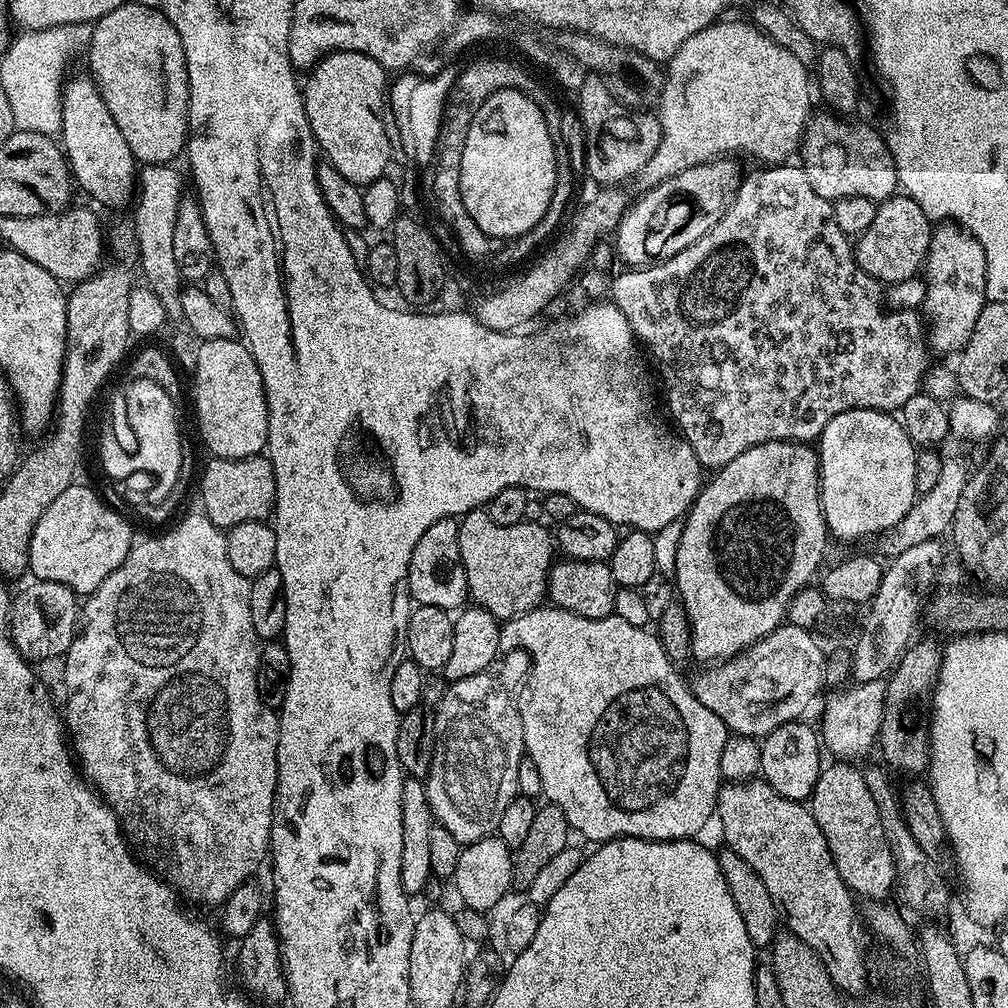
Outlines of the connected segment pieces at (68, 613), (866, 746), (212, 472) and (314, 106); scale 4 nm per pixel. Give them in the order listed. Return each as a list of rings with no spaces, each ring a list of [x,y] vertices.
[[[36,580],[29,588],[15,593],[10,617],[10,631],[14,646],[24,659],[59,661],[70,650],[82,624],[82,604],[77,593],[64,584],[49,580]]]
[[[884,680],[865,684],[853,683],[843,690],[833,691],[832,697],[825,702],[824,713],[820,716],[820,724],[818,723],[818,732],[822,737],[823,747],[827,751],[829,748],[836,755],[833,757],[837,761],[859,761],[859,756],[864,756],[871,748],[873,751],[877,747],[886,702],[884,686]]]
[[[261,454],[258,456],[251,456],[250,458],[212,458],[209,459],[209,464],[205,466],[204,473],[199,473],[198,484],[200,480],[200,504],[203,515],[210,518],[210,522],[214,522],[214,526],[218,526],[222,530],[227,530],[238,526],[242,522],[254,522],[255,520],[267,521],[273,515],[276,506],[276,483],[274,482],[274,470],[272,464],[269,462],[267,455]]]
[[[330,52],[321,55],[307,76],[308,81],[302,84],[304,113],[323,159],[357,186],[367,186],[383,177],[392,160],[392,144],[380,117],[386,112],[384,67],[366,54]]]

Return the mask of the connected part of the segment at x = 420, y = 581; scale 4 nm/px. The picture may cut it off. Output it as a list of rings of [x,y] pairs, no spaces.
[[[449,518],[434,522],[422,538],[418,538],[418,546],[414,546],[414,554],[408,567],[408,594],[417,605],[438,606],[445,610],[460,610],[469,599],[466,570],[462,570],[462,554],[458,554],[459,523]]]

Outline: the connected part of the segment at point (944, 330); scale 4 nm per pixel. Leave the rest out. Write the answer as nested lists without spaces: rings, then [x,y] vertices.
[[[946,222],[933,231],[924,267],[925,296],[922,305],[928,321],[926,332],[929,347],[936,353],[959,353],[969,341],[984,305],[987,304],[985,290],[988,263],[985,250],[972,233],[960,225]]]

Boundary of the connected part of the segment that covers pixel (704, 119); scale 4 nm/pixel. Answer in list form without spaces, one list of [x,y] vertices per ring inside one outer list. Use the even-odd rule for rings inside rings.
[[[717,19],[710,26],[698,30],[696,34],[686,38],[686,42],[682,42],[682,46],[672,56],[671,60],[667,61],[666,71],[663,73],[663,88],[660,89],[658,97],[658,107],[660,106],[660,112],[658,111],[660,141],[650,158],[650,162],[646,162],[644,171],[639,173],[638,181],[640,180],[641,189],[655,188],[656,185],[661,184],[666,178],[676,176],[682,170],[688,170],[690,166],[696,166],[707,160],[728,158],[736,154],[732,152],[745,152],[746,155],[753,156],[756,160],[761,160],[759,163],[764,166],[783,164],[792,156],[795,157],[797,155],[800,142],[804,138],[805,127],[814,112],[814,109],[812,109],[814,88],[811,83],[808,85],[809,69],[802,62],[798,62],[798,58],[794,58],[794,54],[790,54],[790,50],[778,46],[778,42],[774,42],[770,37],[764,35],[755,24],[747,19],[744,19],[745,21],[728,19]]]

